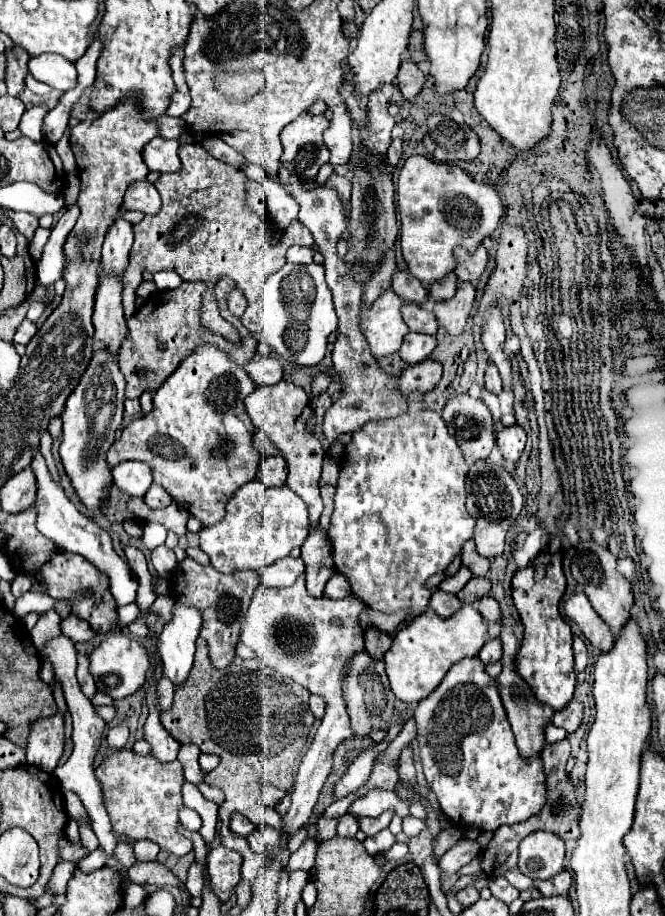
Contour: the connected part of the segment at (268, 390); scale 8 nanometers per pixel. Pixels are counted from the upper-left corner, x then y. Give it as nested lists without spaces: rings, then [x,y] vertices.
[[[281,381],[273,387],[255,387],[255,391],[245,399],[245,409],[253,425],[265,431],[271,437],[273,445],[279,449],[279,453],[285,457],[289,467],[287,485],[307,503],[311,525],[319,525],[319,515],[323,511],[323,501],[319,495],[319,477],[325,459],[325,449],[321,447],[319,439],[309,427],[309,419],[313,417],[309,395],[305,393],[303,387],[291,381]]]

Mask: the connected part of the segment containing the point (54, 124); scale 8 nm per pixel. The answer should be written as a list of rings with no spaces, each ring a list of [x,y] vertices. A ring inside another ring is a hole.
[[[81,89],[65,93],[65,95],[59,99],[57,107],[51,109],[51,111],[45,115],[43,135],[45,135],[45,139],[47,139],[49,143],[57,143],[57,141],[63,137],[63,133],[65,133],[65,129],[67,129],[67,121],[69,121],[69,117],[71,117],[71,109],[73,109],[73,105],[77,103],[79,95],[81,95]]]

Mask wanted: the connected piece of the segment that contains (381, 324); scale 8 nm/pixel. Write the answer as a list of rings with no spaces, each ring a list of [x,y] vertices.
[[[385,291],[369,311],[363,311],[361,331],[375,357],[399,351],[403,337],[409,333],[409,327],[401,319],[401,305],[403,301],[393,291]]]

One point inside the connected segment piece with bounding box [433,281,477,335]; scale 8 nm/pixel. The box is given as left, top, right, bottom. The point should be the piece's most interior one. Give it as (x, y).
(452, 315)

